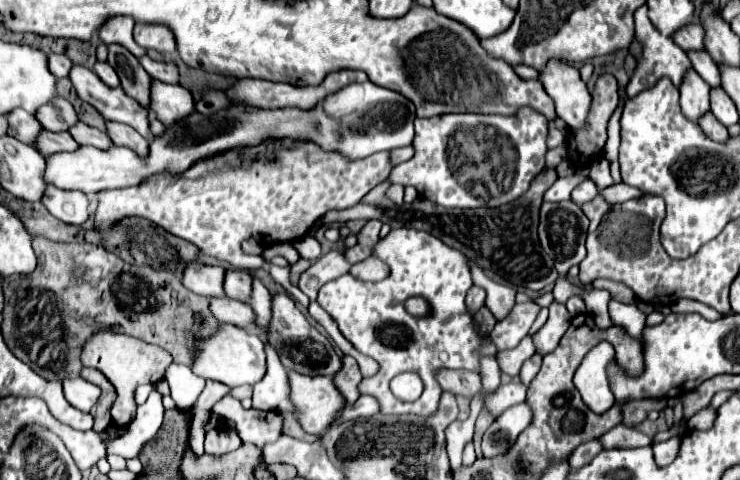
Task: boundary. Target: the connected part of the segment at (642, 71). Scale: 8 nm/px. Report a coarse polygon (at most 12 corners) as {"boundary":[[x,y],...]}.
{"boundary":[[634,13],[634,39],[642,45],[626,87],[628,97],[670,77],[678,87],[690,59],[648,19]]}

